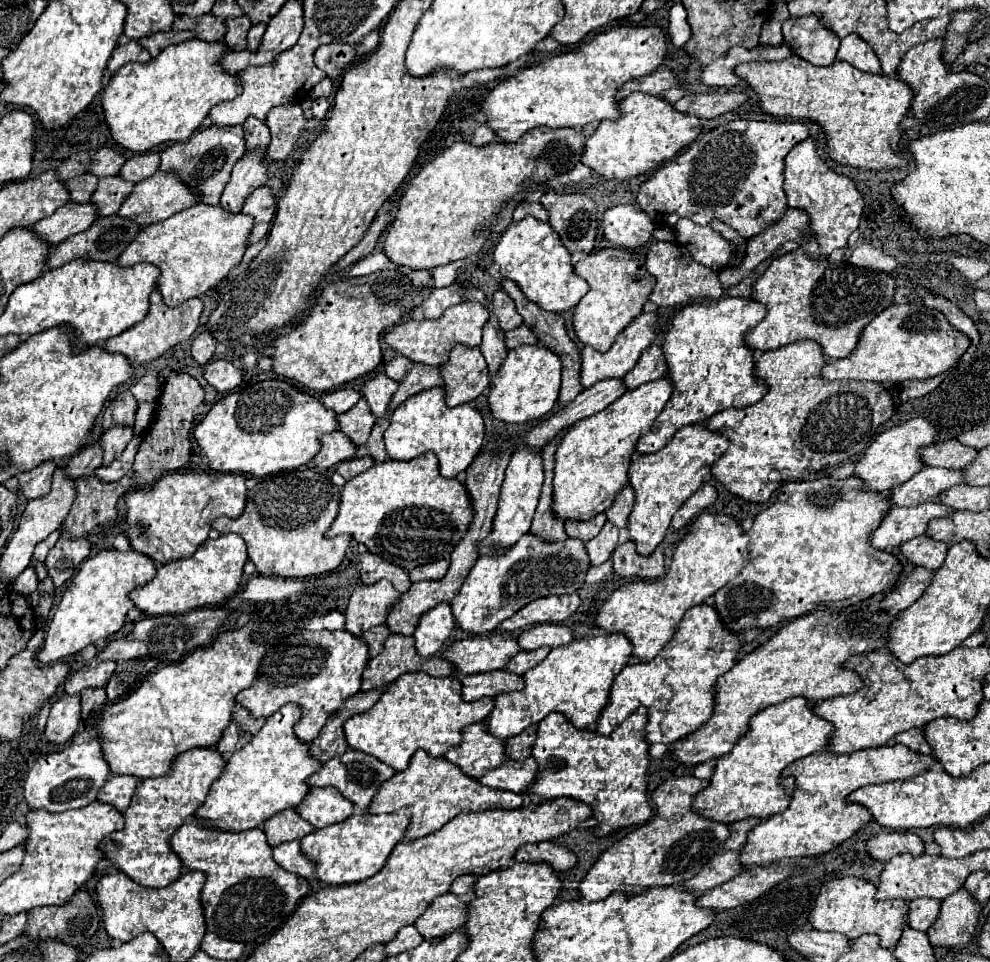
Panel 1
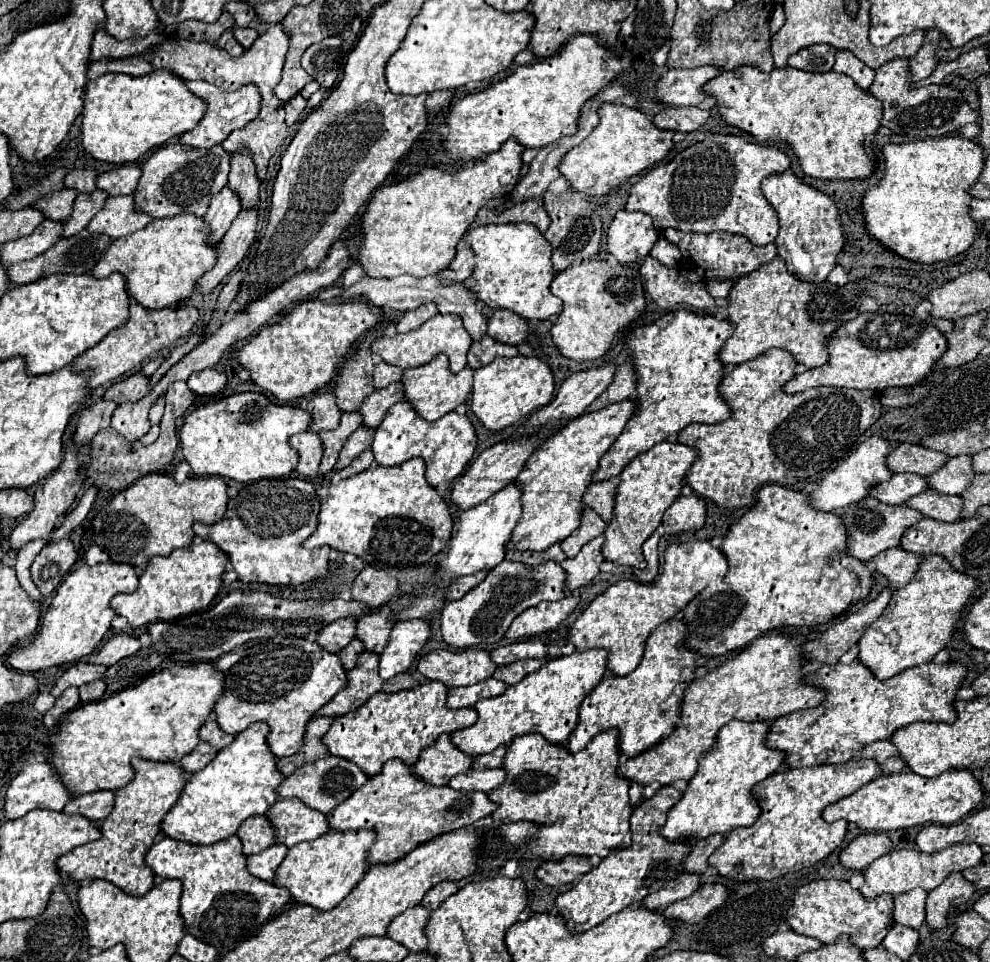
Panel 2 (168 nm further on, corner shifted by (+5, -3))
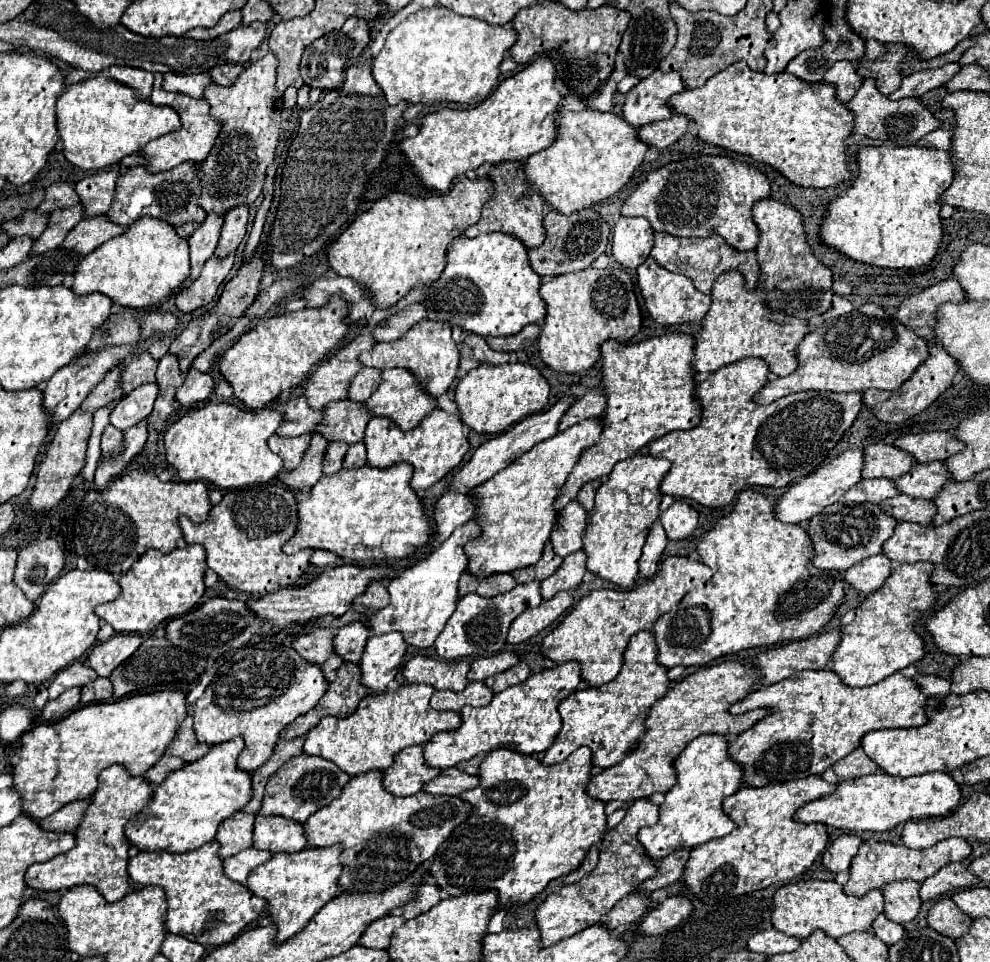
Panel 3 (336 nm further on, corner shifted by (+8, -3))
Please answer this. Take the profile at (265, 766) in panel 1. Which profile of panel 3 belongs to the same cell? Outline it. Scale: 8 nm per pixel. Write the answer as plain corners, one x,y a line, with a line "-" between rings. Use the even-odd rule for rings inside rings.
242,737
218,743
202,759
186,763
180,771
172,773
154,789
152,805
144,807
144,811
128,823
126,833
130,843
140,851
166,849
170,853
186,853
214,841
222,821
244,809
252,799
252,773
238,767
238,755
242,749

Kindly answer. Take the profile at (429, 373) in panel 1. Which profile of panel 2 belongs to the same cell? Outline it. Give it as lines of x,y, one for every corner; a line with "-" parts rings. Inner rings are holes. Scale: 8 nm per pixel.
397,381
397,383
391,383
391,385
385,387
385,389
373,391
373,393
369,395
369,399
363,401
361,407
359,407
359,413
361,413
361,417
363,417
363,427
375,429
375,427
381,423
385,411
387,411
391,405
399,403
401,399
403,399
403,385
401,385
399,381

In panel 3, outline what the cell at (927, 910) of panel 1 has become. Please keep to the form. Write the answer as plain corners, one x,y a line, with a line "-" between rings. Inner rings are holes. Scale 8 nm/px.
896,881
896,883
888,885
882,891
884,901
886,901
884,915
900,925
916,919
920,905
922,905
918,889
920,889
920,883
916,883
916,881

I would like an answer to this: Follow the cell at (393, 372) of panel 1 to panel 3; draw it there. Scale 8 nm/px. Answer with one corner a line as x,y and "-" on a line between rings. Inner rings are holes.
364,367
360,371
360,375
356,375
356,379
352,379
352,389
348,391
348,397
352,401
366,401
368,395
372,395
372,391
376,391
376,387
380,385
380,373
382,373
382,369

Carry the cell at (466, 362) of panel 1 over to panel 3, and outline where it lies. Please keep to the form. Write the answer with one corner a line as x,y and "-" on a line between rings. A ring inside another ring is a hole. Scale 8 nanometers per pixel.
384,369
380,387
370,395
366,407
372,415
390,417
400,429
414,429
432,409
438,407
438,399
424,389
424,383
410,369

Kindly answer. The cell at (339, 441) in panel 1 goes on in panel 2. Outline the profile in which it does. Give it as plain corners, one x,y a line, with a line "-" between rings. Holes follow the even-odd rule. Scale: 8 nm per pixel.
303,431
299,435
291,435
291,447
299,453
299,463
297,463
297,473
299,475
317,475
319,461
323,457
323,447
321,439
317,433

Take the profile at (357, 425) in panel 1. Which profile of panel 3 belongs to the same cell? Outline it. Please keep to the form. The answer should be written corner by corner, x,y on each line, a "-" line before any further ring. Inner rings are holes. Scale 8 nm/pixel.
312,433
312,443
310,443
300,467
290,473
280,473
280,479
294,491
304,489
304,487
306,489
314,487
318,483
318,479
324,475
322,467
324,467
326,447
328,447
328,439
320,433

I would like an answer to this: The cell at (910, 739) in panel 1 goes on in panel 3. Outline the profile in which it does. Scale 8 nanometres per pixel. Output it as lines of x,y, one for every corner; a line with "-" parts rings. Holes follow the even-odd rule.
858,747
856,751
852,751
850,755
846,755
844,759
840,759
838,763
834,763
834,773
838,775
838,779
850,779
850,777
862,777
862,775
870,775
880,771
880,767
864,753
862,747

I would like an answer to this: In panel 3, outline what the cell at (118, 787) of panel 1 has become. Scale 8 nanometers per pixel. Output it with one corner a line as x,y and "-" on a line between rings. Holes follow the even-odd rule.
90,799
84,801
72,801
68,805
64,805
62,809
58,809
56,813
48,815
46,819
40,821
40,827
48,829
48,831
76,831
84,819
84,813
88,809

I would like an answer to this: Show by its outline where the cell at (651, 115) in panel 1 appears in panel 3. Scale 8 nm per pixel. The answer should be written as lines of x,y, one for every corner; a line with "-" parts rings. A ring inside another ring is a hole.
564,111
558,121
558,139
528,159
526,177
546,197
548,205
568,215
618,193
642,165
648,149
638,139
638,129
616,113

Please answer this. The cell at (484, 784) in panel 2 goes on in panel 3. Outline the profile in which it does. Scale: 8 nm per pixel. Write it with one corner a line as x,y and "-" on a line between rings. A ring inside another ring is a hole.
452,767
452,769
442,769
442,773
436,779
432,779
424,787
424,791
434,795
460,795
468,789
474,789
478,783
480,783
478,775
468,775

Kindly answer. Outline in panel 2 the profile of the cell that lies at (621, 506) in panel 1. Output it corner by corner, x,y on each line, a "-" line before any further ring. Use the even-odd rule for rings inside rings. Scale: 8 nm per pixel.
611,481
593,483
583,493
583,503
587,507
591,507
605,523
609,523
611,509
613,509
613,503
615,503
615,497
613,495
615,495
615,485

